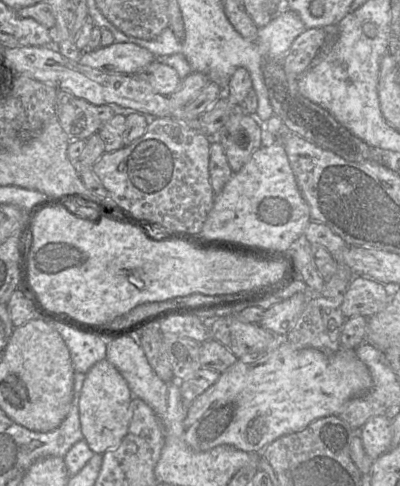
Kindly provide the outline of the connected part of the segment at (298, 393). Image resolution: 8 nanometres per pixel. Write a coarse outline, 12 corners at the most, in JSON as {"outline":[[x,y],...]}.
{"outline":[[283,340],[191,403],[192,450],[261,454],[370,389],[354,349]]}

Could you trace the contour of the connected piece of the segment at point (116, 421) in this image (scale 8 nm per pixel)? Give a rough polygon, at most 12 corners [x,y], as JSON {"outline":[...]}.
{"outline":[[107,359],[85,374],[82,440],[94,454],[120,445],[131,420],[127,382]]}

